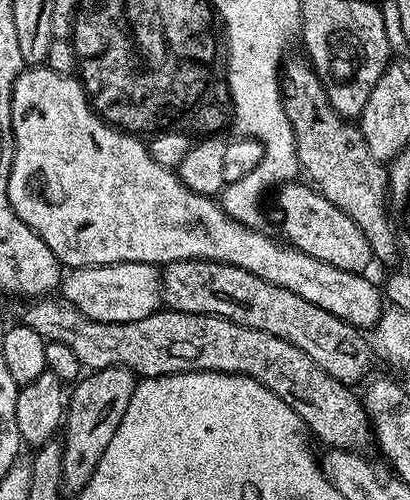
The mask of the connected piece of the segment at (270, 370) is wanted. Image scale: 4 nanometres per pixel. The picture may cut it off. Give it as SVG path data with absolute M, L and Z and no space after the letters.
M41 297L34 300L31 304L27 305L28 309L25 313L24 324L33 329L39 336L41 336L46 342L61 343L65 345L76 357L76 359L85 367L86 370L99 370L101 368L111 367L125 367L134 371L138 376L142 378L155 378L159 375L178 374L181 371L219 371L227 374L239 374L247 375L251 379L257 380L259 383L265 385L269 390L274 393L275 396L281 397L283 401L290 408L293 409L299 417L301 417L304 426L308 429L308 432L315 438L315 436L328 448L339 447L347 450L354 450L356 447L363 449L367 443L371 443L373 439L373 432L370 427L370 419L367 416L367 411L363 407L363 402L360 396L354 391L348 384L343 384L333 378L331 374L326 373L307 353L301 352L301 349L297 349L291 342L285 341L283 338L277 337L275 334L265 333L263 330L255 330L252 327L237 325L231 319L219 318L216 315L205 314L189 314L175 311L171 308L165 307L155 311L153 314L149 314L148 317L143 317L138 321L127 322L95 322L92 319L85 317L81 314L76 306L73 305L68 299L62 297Z

